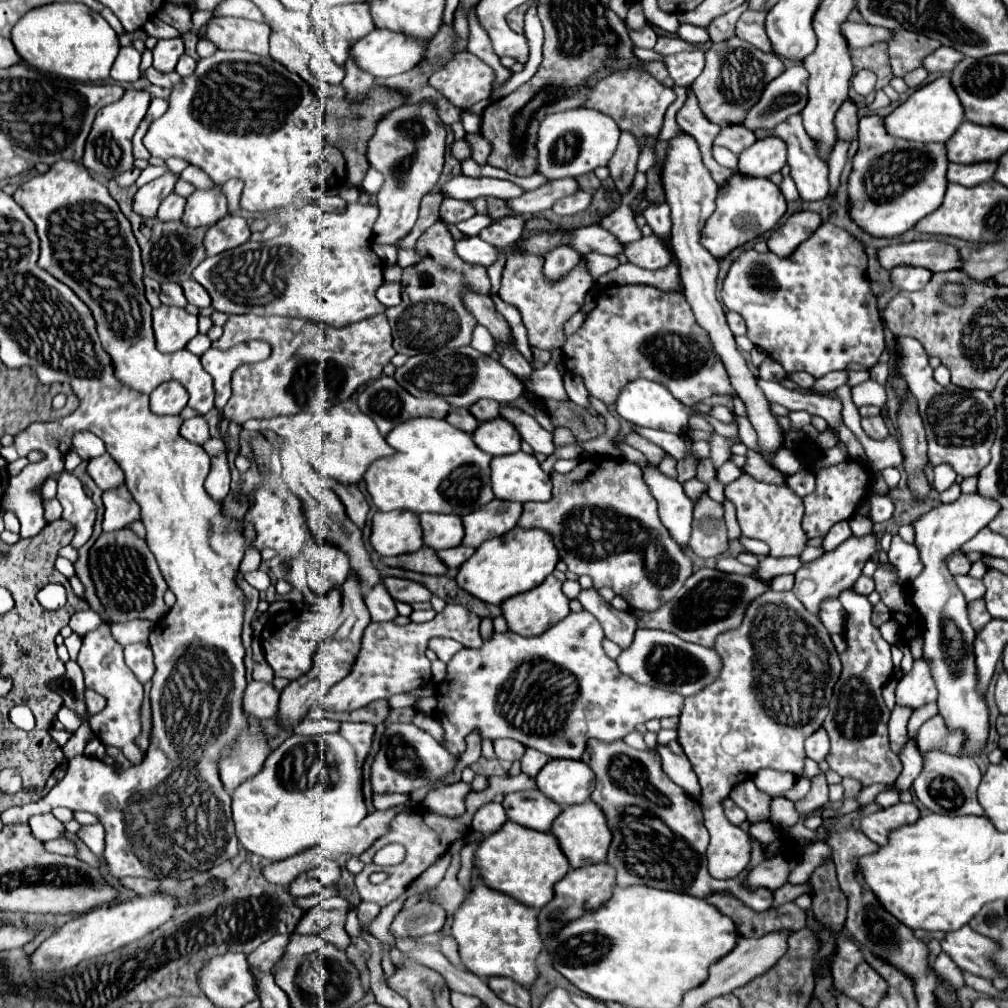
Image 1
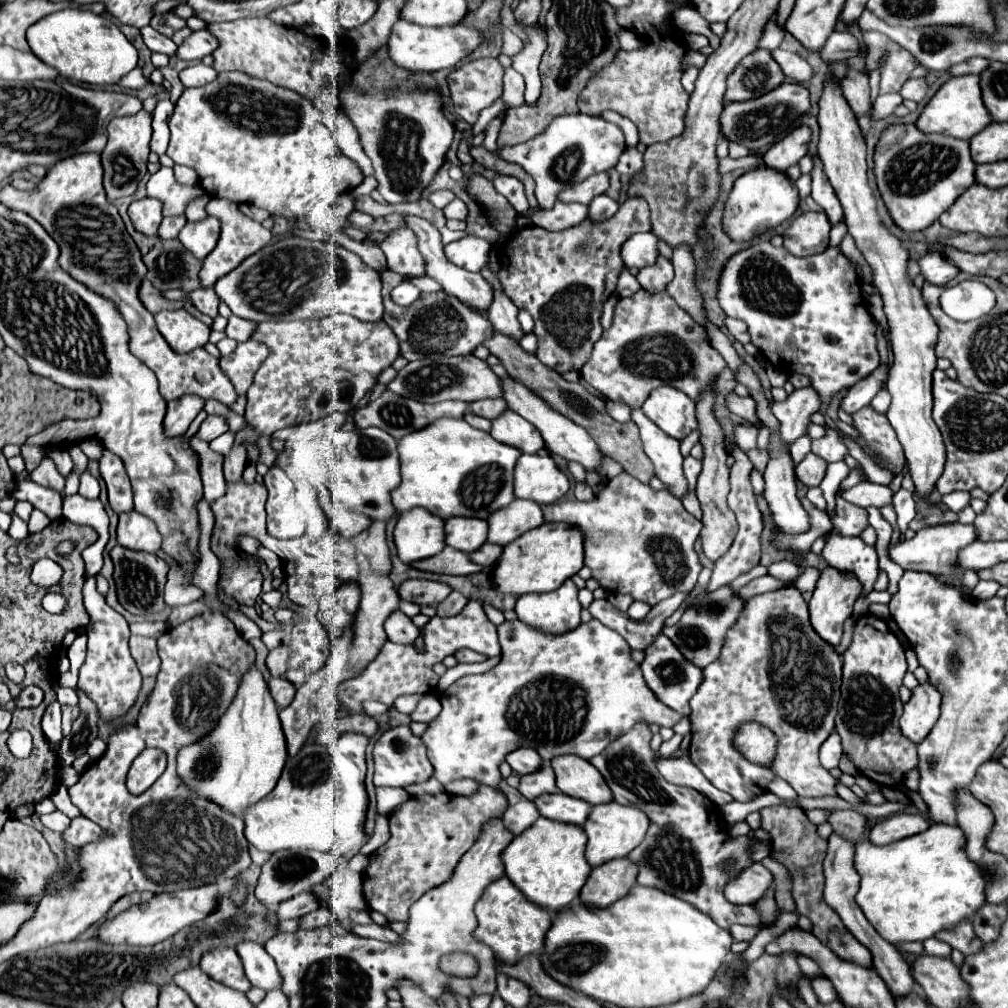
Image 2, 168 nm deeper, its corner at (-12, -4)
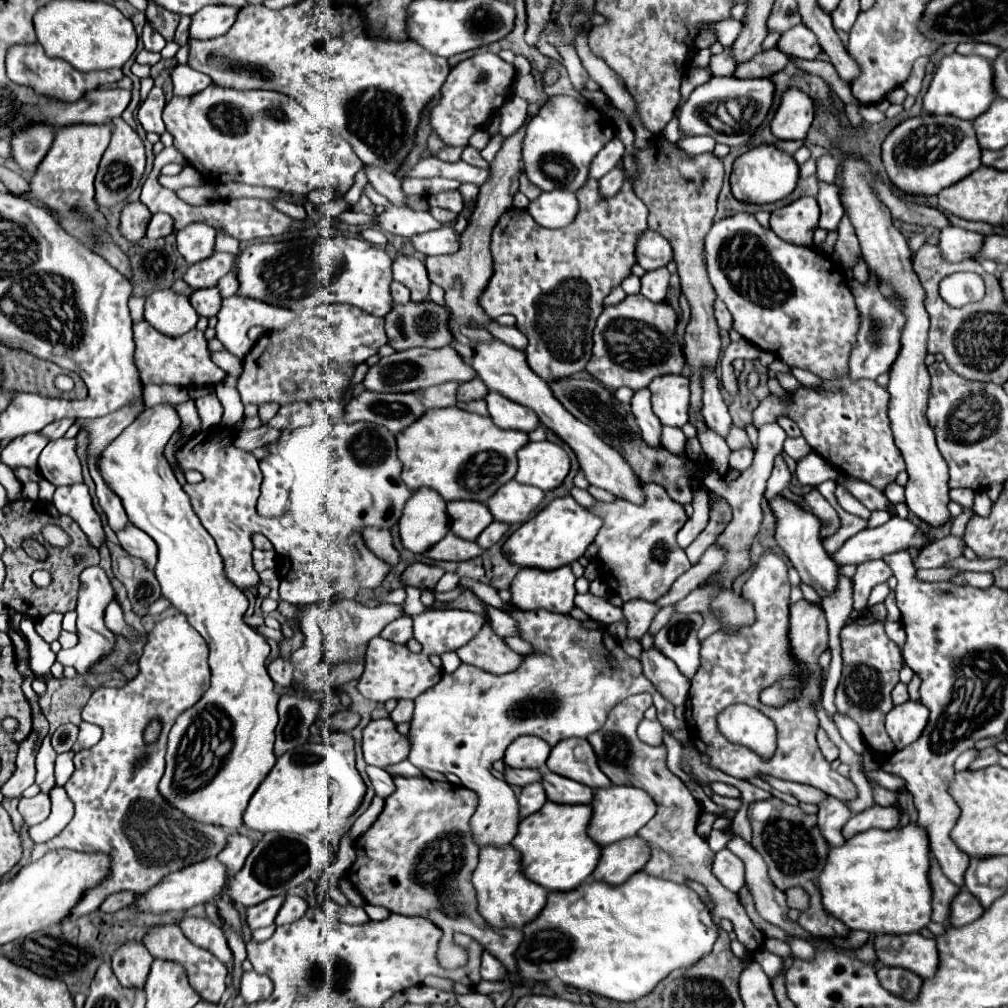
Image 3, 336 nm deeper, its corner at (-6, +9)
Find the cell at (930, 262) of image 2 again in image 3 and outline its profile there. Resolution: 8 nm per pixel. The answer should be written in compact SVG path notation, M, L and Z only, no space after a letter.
M954 226L940 230L938 250L946 262L962 262L966 258L972 258L974 252L978 252L978 244L982 244L982 236L976 232Z

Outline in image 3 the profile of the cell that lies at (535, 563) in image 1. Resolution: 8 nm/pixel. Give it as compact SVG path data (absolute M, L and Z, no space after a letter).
M572 496L556 498L534 518L524 522L514 534L508 536L508 540L502 546L502 554L508 562L520 568L538 568L550 572L578 560L592 544L600 526L602 520L588 512L584 506L580 506Z

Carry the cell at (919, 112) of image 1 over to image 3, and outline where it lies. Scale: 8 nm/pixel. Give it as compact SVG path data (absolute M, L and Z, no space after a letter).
M950 54L944 56L938 70L934 72L934 78L930 82L928 92L924 94L924 112L928 114L948 114L956 116L960 120L976 120L982 112L988 110L992 100L996 98L992 88L992 66L982 56L960 56Z

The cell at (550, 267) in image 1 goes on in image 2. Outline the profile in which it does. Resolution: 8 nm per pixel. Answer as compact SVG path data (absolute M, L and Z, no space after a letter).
M600 195L590 203L590 217L594 221L604 221L608 217L612 217L618 211L620 203L608 195Z

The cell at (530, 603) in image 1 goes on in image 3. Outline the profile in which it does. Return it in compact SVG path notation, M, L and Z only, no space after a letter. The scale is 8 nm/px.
M562 566L552 572L522 568L510 586L512 602L516 606L538 604L538 606L518 606L522 610L544 608L550 612L568 614L574 608L574 596L576 596L574 582L576 582L576 576L572 574L570 566Z

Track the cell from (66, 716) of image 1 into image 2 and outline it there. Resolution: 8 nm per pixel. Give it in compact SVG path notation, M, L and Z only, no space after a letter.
M56 685L56 695L58 695L58 701L62 703L62 705L76 705L78 703L78 693L76 693L76 689L70 689L70 687L60 687L60 685Z

